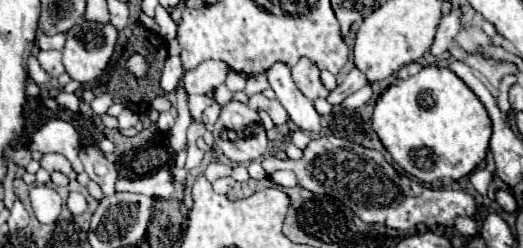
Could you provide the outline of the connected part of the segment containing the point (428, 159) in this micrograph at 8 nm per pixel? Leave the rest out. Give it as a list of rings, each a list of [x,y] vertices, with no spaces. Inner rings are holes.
[[[436,65],[424,67],[420,73],[408,79],[394,81],[376,101],[372,127],[378,133],[382,145],[392,155],[392,159],[408,175],[428,183],[434,189],[452,185],[464,175],[470,175],[484,161],[488,141],[492,135],[492,121],[484,105],[480,103],[480,99],[474,95],[474,91],[460,77],[456,77],[448,67],[436,67]]]

